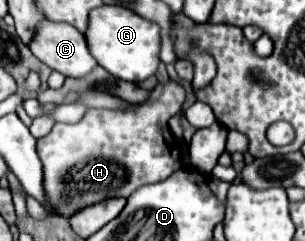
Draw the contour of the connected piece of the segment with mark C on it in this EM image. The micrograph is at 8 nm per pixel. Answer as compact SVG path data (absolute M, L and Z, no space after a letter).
M48 20L48 24L40 24L40 32L36 34L36 40L32 40L30 50L46 66L50 66L52 70L56 70L64 76L70 76L70 78L84 78L98 66L98 62L92 58L90 50L88 50L86 36L80 34L70 24L52 24L50 20Z

